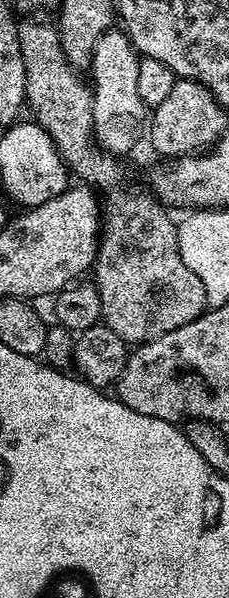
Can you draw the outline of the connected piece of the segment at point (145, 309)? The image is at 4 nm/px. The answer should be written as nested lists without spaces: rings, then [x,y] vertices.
[[[28,16],[25,22],[21,21],[17,25],[16,31],[18,32],[18,44],[20,45],[20,51],[22,52],[22,64],[26,68],[26,92],[24,93],[27,105],[32,106],[31,117],[37,124],[44,129],[44,131],[50,136],[50,140],[54,140],[54,144],[58,148],[58,152],[64,158],[64,165],[68,167],[69,171],[73,175],[76,174],[81,183],[87,184],[89,187],[95,188],[97,191],[105,190],[108,193],[108,199],[105,197],[102,202],[102,233],[100,236],[100,247],[96,249],[96,260],[94,263],[94,285],[96,291],[100,293],[100,303],[102,304],[102,312],[100,317],[103,325],[109,326],[114,332],[118,332],[118,336],[124,342],[129,344],[139,344],[141,342],[149,342],[154,340],[158,336],[162,336],[166,332],[174,332],[174,328],[178,328],[182,324],[190,324],[190,320],[194,320],[200,314],[203,314],[208,301],[206,300],[206,288],[202,288],[202,280],[198,280],[198,276],[194,276],[194,272],[190,272],[190,268],[186,268],[186,264],[182,260],[182,256],[178,252],[178,240],[176,239],[176,227],[177,223],[172,222],[172,218],[167,209],[151,193],[145,192],[145,194],[139,194],[136,190],[128,190],[128,186],[124,183],[124,166],[119,157],[114,154],[109,154],[108,151],[101,149],[97,145],[96,139],[93,137],[92,127],[92,100],[93,91],[90,89],[89,83],[83,82],[81,71],[76,70],[68,62],[66,52],[62,52],[62,44],[60,43],[60,31],[55,25],[52,26],[48,22],[39,22],[39,17]]]

